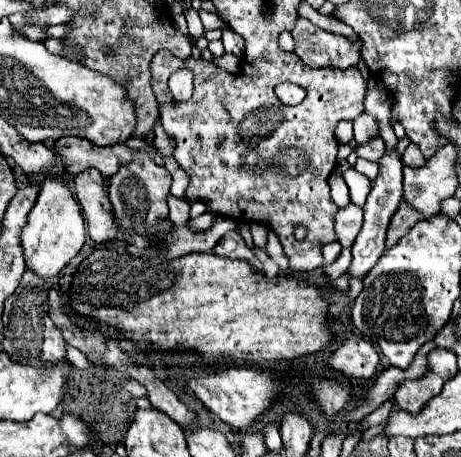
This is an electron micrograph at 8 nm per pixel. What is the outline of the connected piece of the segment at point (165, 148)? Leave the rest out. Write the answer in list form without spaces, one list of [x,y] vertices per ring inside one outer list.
[[[159,119],[155,122],[153,130],[153,146],[157,148],[157,152],[159,152],[161,156],[173,156],[173,150],[175,150],[175,148],[173,148],[173,146],[175,146],[173,142],[175,142],[175,140],[163,130]]]

